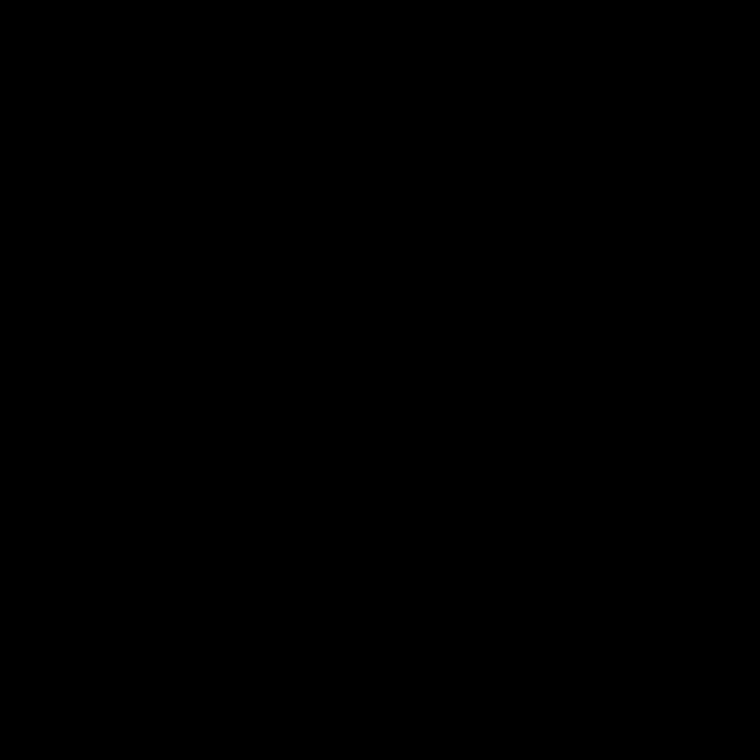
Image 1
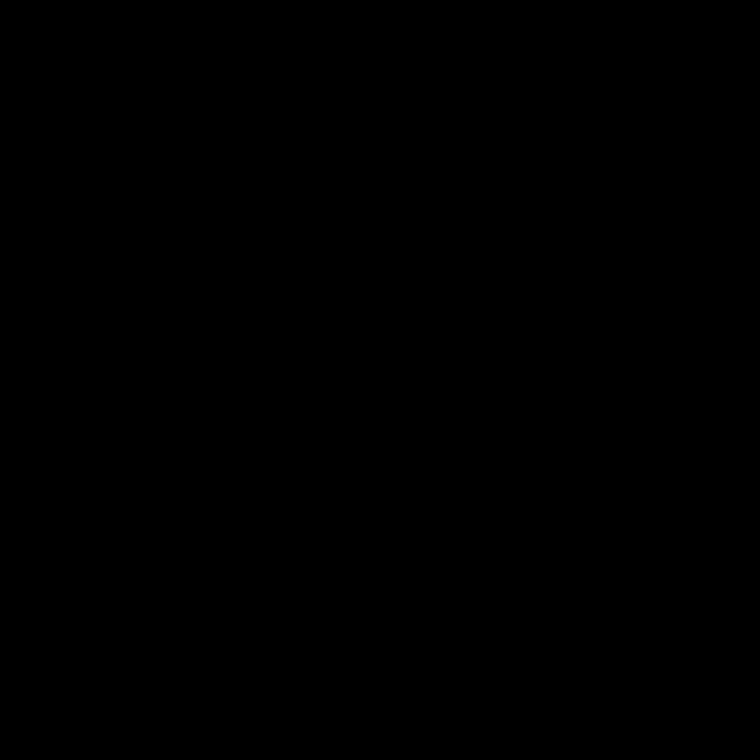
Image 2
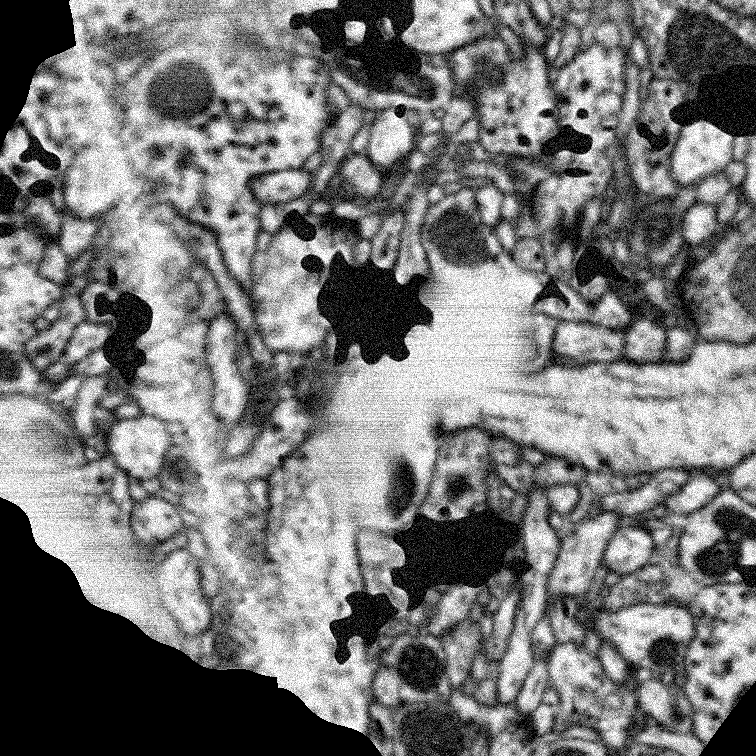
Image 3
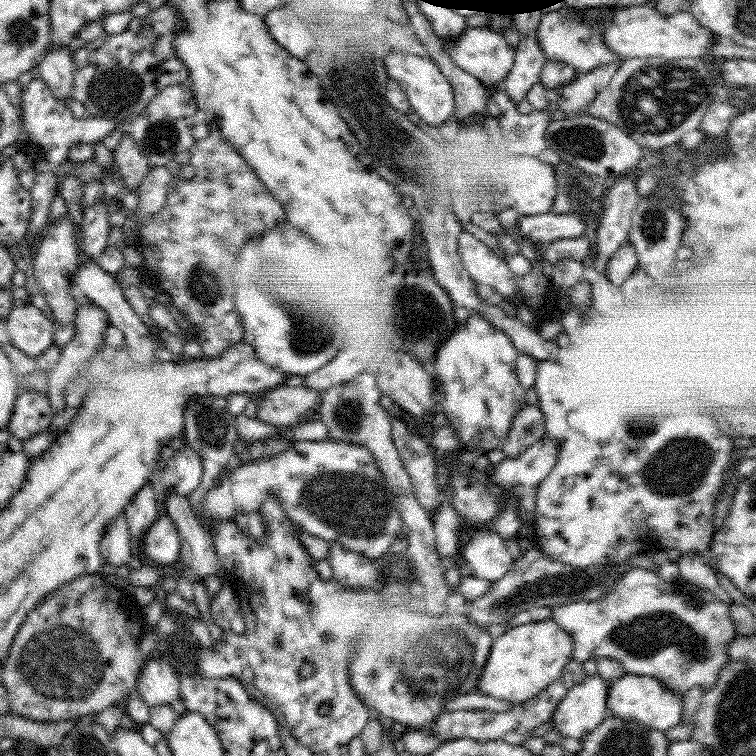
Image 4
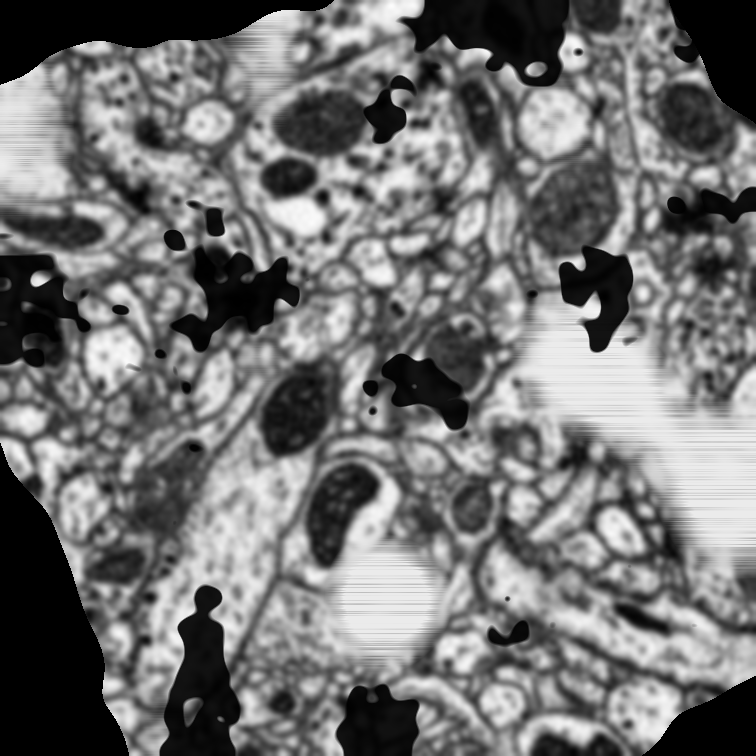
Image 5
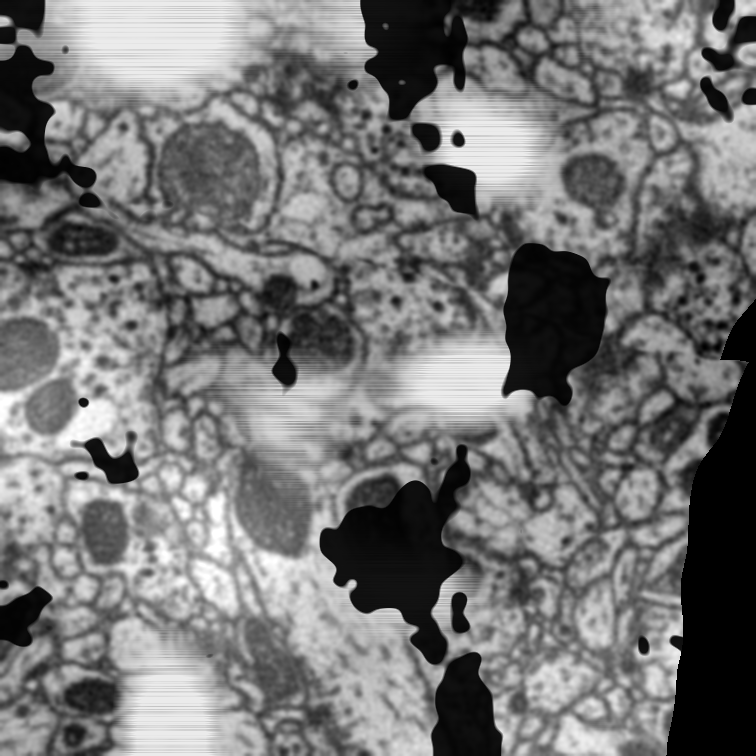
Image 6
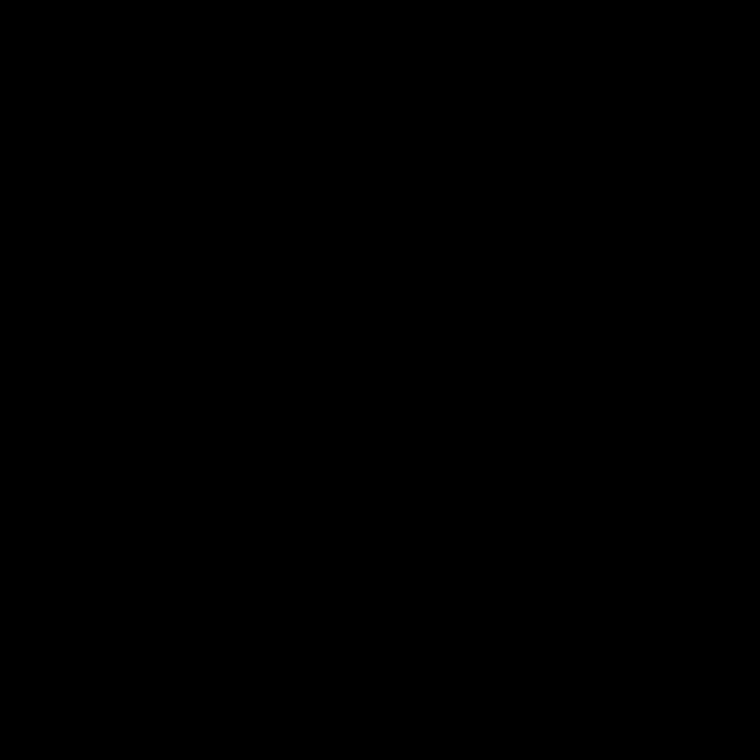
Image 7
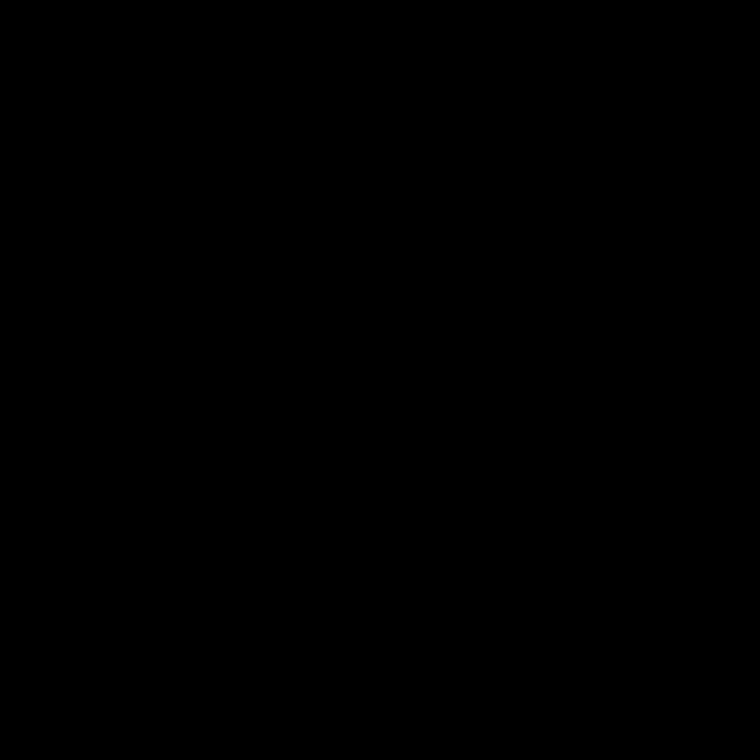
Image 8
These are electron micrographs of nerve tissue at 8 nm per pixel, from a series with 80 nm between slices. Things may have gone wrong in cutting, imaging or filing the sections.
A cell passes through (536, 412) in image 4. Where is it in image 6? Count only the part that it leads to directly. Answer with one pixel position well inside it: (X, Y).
(175, 429)

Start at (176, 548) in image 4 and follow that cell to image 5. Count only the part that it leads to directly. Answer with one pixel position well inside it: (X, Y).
(624, 535)

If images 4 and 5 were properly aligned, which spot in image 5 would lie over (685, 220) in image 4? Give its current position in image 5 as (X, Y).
(62, 205)

